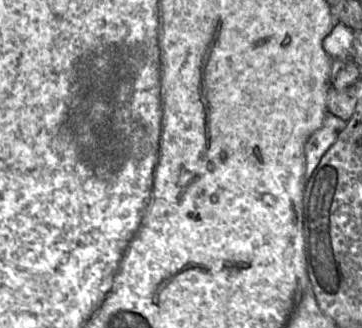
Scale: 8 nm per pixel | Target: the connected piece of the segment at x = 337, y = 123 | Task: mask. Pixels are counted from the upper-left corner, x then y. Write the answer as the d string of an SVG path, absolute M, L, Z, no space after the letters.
M327 111L322 126L308 138L305 144L305 186L307 179L346 124L346 121Z

